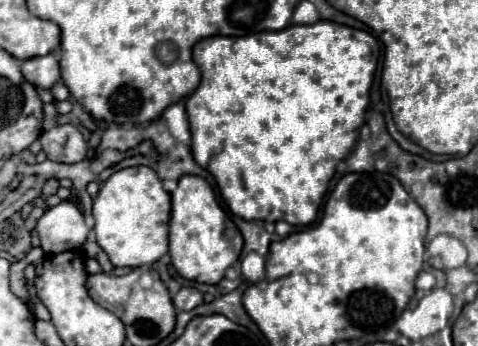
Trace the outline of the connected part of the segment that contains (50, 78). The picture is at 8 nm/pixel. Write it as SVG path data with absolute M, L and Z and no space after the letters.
M54 55L34 57L22 63L22 75L34 87L52 89L60 81L60 63Z

